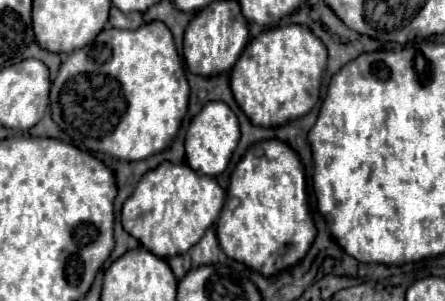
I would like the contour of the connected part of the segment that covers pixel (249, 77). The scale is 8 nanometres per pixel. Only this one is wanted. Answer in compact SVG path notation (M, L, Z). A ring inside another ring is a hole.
M288 24L266 30L248 42L244 54L230 72L234 98L256 126L280 126L300 118L318 102L326 56L326 46L306 26Z

